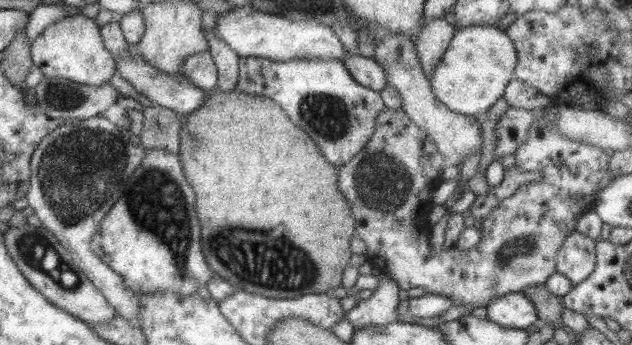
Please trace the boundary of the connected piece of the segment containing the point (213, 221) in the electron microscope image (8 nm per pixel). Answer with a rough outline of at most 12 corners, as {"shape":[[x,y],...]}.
{"shape":[[208,92],[177,158],[207,266],[291,299],[339,287],[354,218],[307,133]]}

